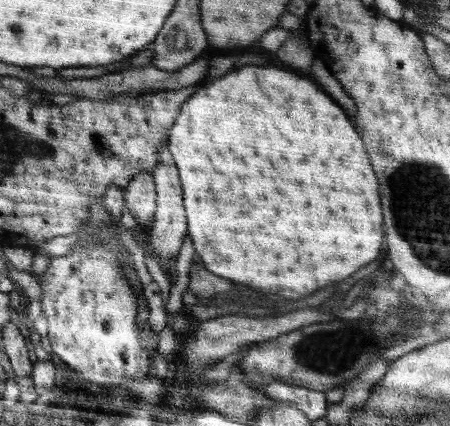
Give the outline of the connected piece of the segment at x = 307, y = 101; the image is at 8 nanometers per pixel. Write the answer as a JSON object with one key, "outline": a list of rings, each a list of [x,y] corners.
{"outline":[[[247,65],[239,71],[233,70],[226,73],[221,79],[217,78],[215,83],[207,82],[201,85],[183,105],[180,105],[180,112],[168,133],[167,146],[171,155],[175,155],[175,165],[179,169],[179,177],[183,183],[181,185],[183,187],[183,205],[185,205],[185,213],[187,213],[189,235],[193,239],[195,251],[203,259],[205,269],[209,269],[211,273],[215,273],[219,277],[231,279],[235,283],[243,283],[251,289],[273,291],[285,299],[301,299],[321,287],[339,285],[341,281],[351,277],[355,271],[359,271],[361,267],[371,263],[381,253],[383,213],[381,213],[381,203],[379,203],[379,193],[377,193],[377,177],[373,179],[369,155],[365,153],[359,133],[355,131],[353,125],[343,125],[345,121],[349,121],[347,113],[343,113],[335,103],[331,103],[331,99],[323,91],[319,91],[309,79],[295,77],[295,75],[275,69],[275,67]]]}

